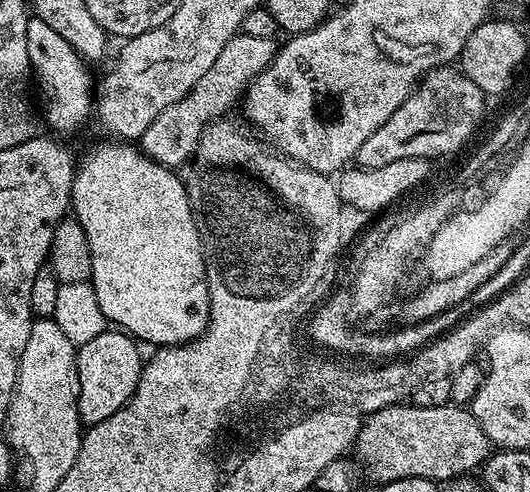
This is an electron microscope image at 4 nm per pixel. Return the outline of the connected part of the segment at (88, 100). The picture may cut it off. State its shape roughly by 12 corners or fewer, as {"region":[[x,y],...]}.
{"region":[[27,21],[47,119],[75,131],[93,115],[88,64],[45,21]]}

